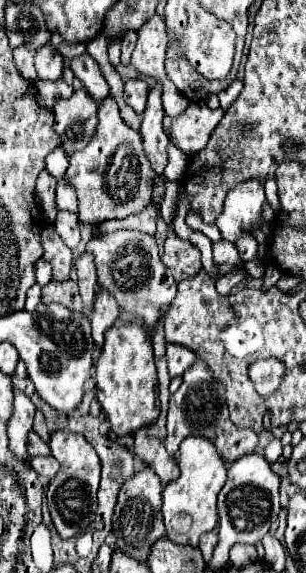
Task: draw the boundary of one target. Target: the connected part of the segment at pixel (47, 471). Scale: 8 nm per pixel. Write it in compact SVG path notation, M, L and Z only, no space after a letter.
M46 456L46 458L30 458L32 468L46 480L52 480L58 472L58 460L54 456Z

